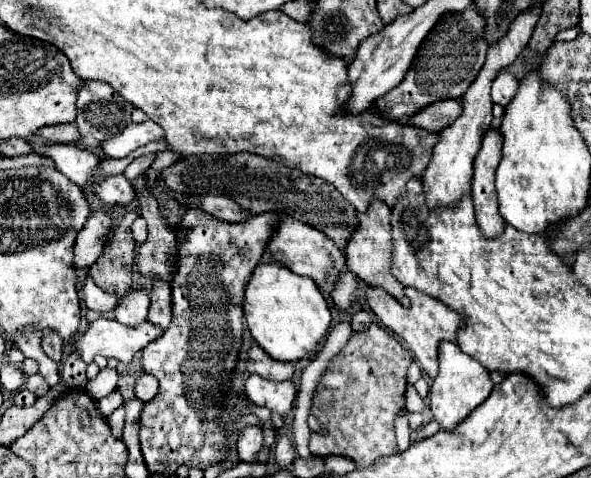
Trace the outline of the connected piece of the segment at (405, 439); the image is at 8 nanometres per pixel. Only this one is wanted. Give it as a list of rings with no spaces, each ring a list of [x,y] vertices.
[[[401,411],[399,419],[395,421],[395,433],[397,433],[397,451],[405,451],[411,445],[411,429],[407,425],[407,411]]]

